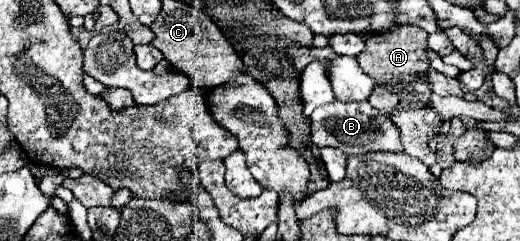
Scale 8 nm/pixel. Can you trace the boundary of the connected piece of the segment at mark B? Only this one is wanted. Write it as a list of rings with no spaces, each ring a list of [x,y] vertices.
[[[338,102],[318,106],[310,116],[310,128],[312,136],[310,142],[314,146],[332,146],[342,150],[346,156],[352,154],[364,154],[370,150],[390,150],[390,152],[402,152],[400,144],[400,130],[394,126],[394,122],[380,110],[372,108],[368,102]]]

